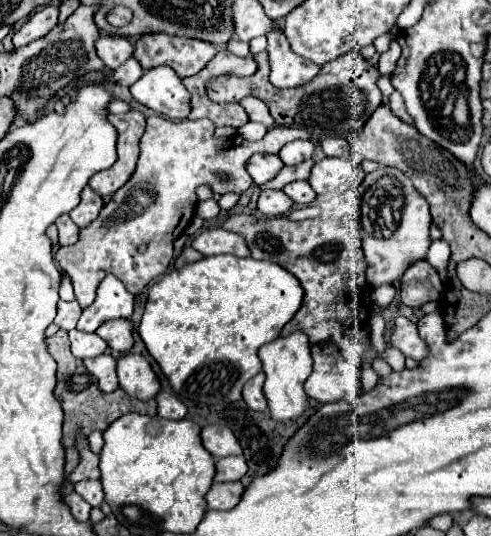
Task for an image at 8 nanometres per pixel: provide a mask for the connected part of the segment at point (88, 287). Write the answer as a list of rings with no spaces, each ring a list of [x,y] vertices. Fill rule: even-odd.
[[[148,116],[146,118],[146,132],[140,140],[140,158],[134,174],[130,176],[130,182],[122,186],[122,190],[112,194],[112,200],[102,208],[100,216],[86,228],[80,230],[80,240],[74,246],[60,246],[56,252],[56,262],[58,266],[70,276],[72,286],[74,286],[74,296],[82,308],[90,306],[96,298],[96,288],[102,282],[102,278],[112,272],[128,292],[138,294],[148,282],[154,278],[162,276],[174,256],[174,240],[188,228],[194,216],[196,208],[196,188],[198,186],[210,186],[218,194],[244,194],[252,186],[252,178],[246,172],[246,160],[250,154],[258,150],[266,150],[268,154],[278,154],[284,144],[290,140],[308,140],[310,134],[304,128],[288,128],[288,126],[274,126],[266,132],[266,136],[258,142],[246,140],[240,134],[234,134],[232,138],[216,138],[214,136],[214,124],[206,118],[202,120],[168,120],[162,116]],[[216,172],[228,172],[232,180],[222,182],[214,174]],[[146,244],[146,250],[140,252],[138,246]]]

